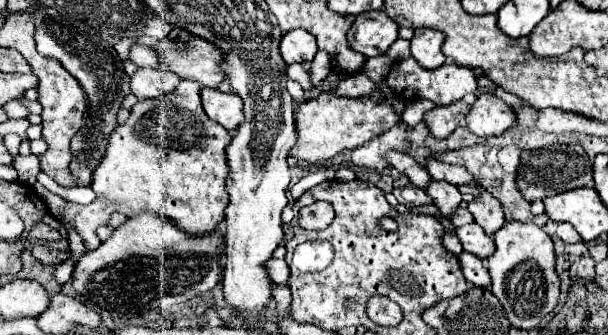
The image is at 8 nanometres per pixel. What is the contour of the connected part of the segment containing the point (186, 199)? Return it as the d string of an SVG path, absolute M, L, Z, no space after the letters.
M181 81L171 95L165 95L159 99L137 101L137 105L131 109L129 119L111 133L103 161L99 161L99 165L93 173L91 189L97 195L97 199L93 203L69 205L69 213L67 213L67 203L63 203L63 199L59 195L47 191L41 183L33 185L37 195L47 203L51 213L59 213L65 221L75 225L75 229L83 237L83 243L87 249L95 249L99 245L99 239L95 239L95 229L99 225L107 225L109 217L113 213L123 213L127 217L135 217L139 211L151 211L165 219L177 221L177 225L187 233L211 233L217 229L217 225L225 217L223 211L229 201L227 189L225 189L225 179L227 179L225 149L231 143L231 135L227 133L227 129L211 125L209 117L205 117L199 91L201 91L199 83Z

